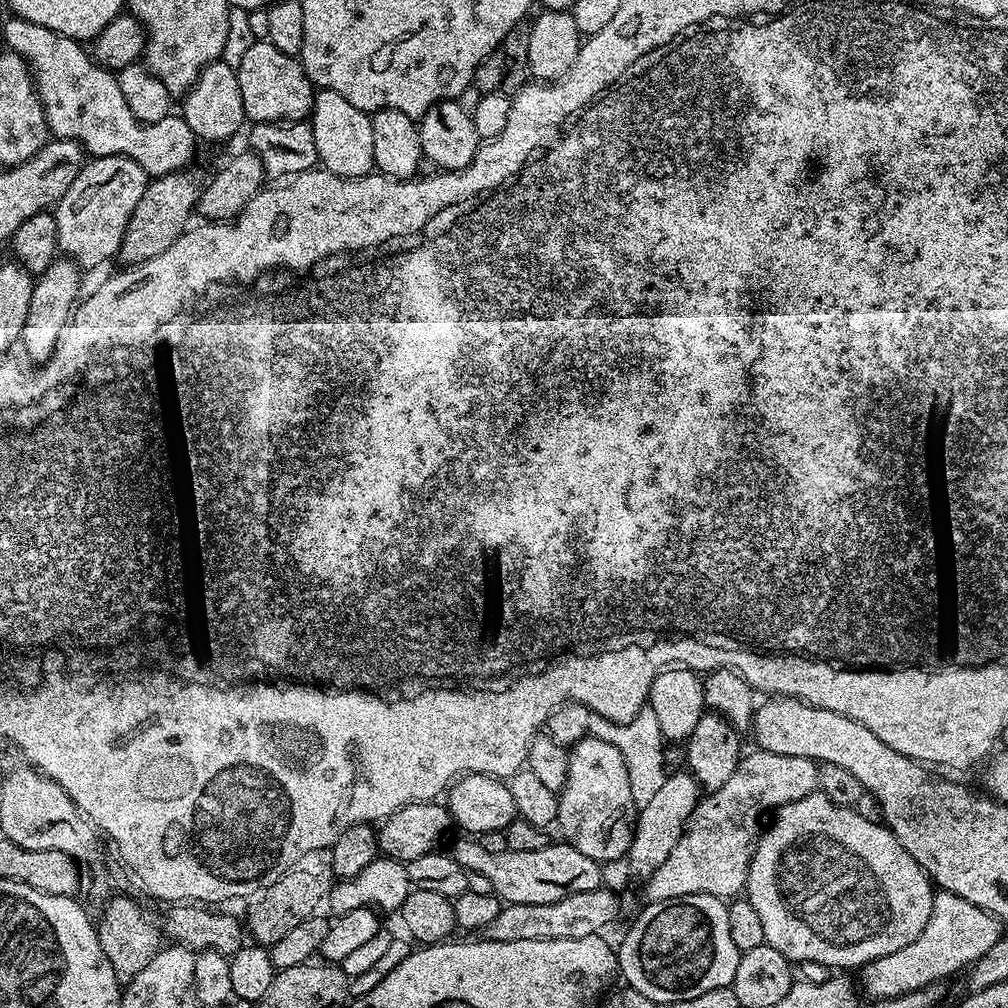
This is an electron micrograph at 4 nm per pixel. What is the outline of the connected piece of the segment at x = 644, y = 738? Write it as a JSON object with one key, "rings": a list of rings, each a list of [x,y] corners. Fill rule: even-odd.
{"rings":[[[645,706],[636,717],[625,724],[615,724],[602,714],[592,712],[588,720],[588,735],[594,738],[602,738],[602,742],[610,742],[622,754],[626,762],[626,770],[630,778],[630,794],[633,805],[639,806],[650,802],[654,794],[662,786],[666,775],[664,769],[664,747],[666,741],[662,729],[658,727],[658,718],[650,706]]]}

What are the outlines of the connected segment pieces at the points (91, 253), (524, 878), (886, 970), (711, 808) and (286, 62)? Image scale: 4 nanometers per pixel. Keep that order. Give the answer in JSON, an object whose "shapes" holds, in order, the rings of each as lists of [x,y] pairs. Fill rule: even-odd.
{"shapes":[[[[98,156],[89,159],[78,178],[70,182],[70,190],[55,205],[56,246],[67,259],[81,269],[96,268],[115,257],[122,246],[130,214],[142,199],[149,175],[125,156]]],[[[479,839],[456,840],[450,854],[465,872],[483,874],[490,882],[493,893],[504,904],[537,904],[558,902],[570,898],[570,894],[586,894],[586,890],[601,887],[600,864],[594,858],[586,858],[574,846],[566,842],[549,842],[542,850],[514,850],[494,854],[480,845]]],[[[937,891],[932,898],[930,918],[926,918],[926,926],[922,926],[922,934],[918,934],[910,946],[902,946],[902,950],[894,950],[894,954],[872,960],[859,969],[858,980],[863,995],[865,992],[872,1000],[885,1000],[907,992],[919,992],[955,972],[963,973],[976,965],[978,958],[1000,940],[1000,927],[1000,917],[991,916],[986,910],[974,906],[974,902],[966,902],[966,898],[958,898],[958,894]]],[[[752,750],[749,756],[747,753],[736,767],[736,772],[730,774],[730,782],[716,792],[707,793],[697,804],[678,846],[670,850],[670,858],[666,858],[666,862],[662,862],[662,866],[643,881],[643,899],[662,902],[690,894],[739,897],[745,891],[748,863],[766,817],[782,805],[817,791],[817,767],[817,761],[797,756],[759,750]]],[[[258,40],[249,45],[240,56],[240,64],[235,65],[245,117],[257,124],[303,121],[312,111],[314,85],[304,73],[299,59],[282,54],[282,50],[269,40]]]]}

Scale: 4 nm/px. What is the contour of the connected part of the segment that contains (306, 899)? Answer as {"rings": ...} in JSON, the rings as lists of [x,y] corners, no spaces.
{"rings":[[[323,848],[314,850],[310,854],[302,854],[302,858],[298,858],[298,862],[294,862],[294,866],[290,866],[290,870],[286,870],[286,874],[282,874],[282,878],[278,878],[278,882],[270,882],[270,886],[254,890],[247,896],[247,935],[251,939],[253,936],[256,939],[253,941],[260,946],[271,946],[274,942],[278,942],[278,938],[282,938],[282,934],[286,934],[286,930],[294,930],[294,926],[298,926],[298,922],[306,922],[306,918],[317,915],[325,907],[333,883],[332,854],[329,849]]]}

